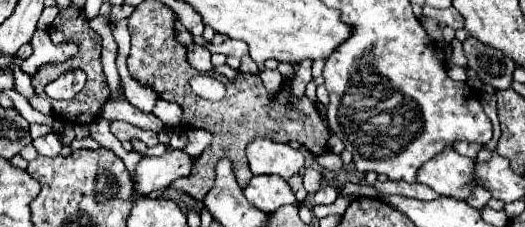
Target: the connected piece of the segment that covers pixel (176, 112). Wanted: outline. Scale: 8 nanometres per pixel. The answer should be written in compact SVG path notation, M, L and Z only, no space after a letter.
M158 99L158 103L152 109L152 113L156 113L156 117L160 117L160 121L164 121L164 125L170 129L182 125L182 113L180 111L182 109L176 103L162 101L162 99Z

